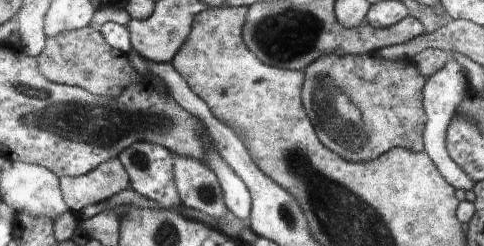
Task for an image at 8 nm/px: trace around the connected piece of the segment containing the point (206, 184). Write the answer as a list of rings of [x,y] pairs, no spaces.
[[[176,156],[177,184],[185,205],[199,209],[212,217],[230,214],[224,189],[215,173],[198,160]]]

